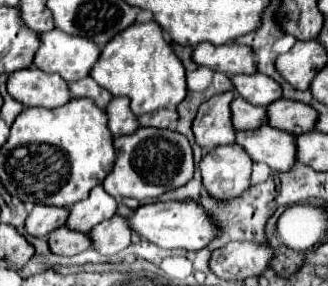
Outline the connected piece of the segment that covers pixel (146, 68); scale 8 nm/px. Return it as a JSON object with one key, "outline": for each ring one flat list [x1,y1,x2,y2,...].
{"outline":[[156,21,134,23,112,39,92,69,92,79,114,97,124,95,132,103,136,115,152,113,166,107,178,107,186,99,186,71,182,61,176,57,172,45,164,39,164,31]]}

